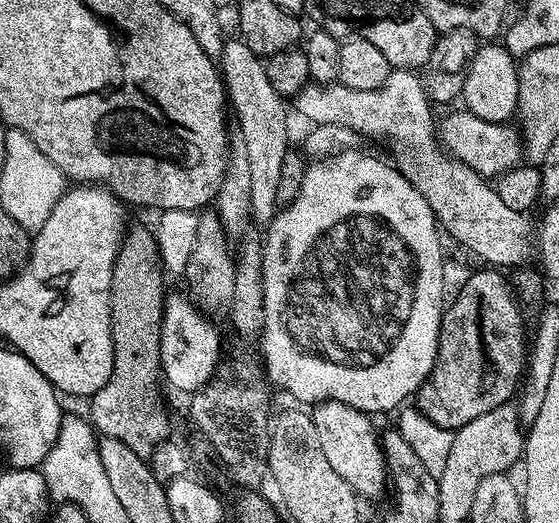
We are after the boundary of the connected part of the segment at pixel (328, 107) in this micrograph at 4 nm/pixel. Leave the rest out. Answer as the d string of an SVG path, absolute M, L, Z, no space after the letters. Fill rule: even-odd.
M395 69L389 75L383 86L373 91L353 91L353 87L345 87L338 83L308 83L300 93L293 98L293 109L300 113L305 120L316 125L340 125L354 130L360 136L387 137L391 149L395 152L394 164L400 173L421 191L425 203L433 211L435 220L438 221L440 230L447 233L459 245L464 245L469 252L480 257L480 262L491 267L504 267L515 265L519 267L531 253L531 221L527 213L513 211L513 207L501 203L501 195L488 178L479 174L471 166L452 156L445 151L437 136L437 117L431 114L433 101L428 96L424 82L419 81L414 72L409 69Z

